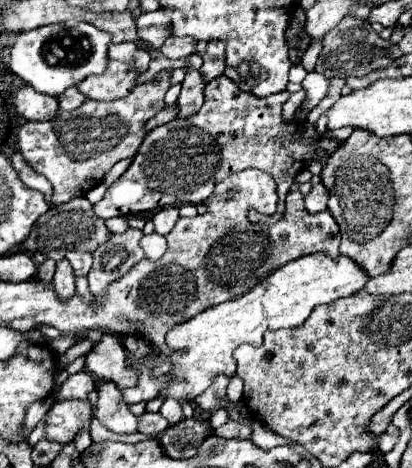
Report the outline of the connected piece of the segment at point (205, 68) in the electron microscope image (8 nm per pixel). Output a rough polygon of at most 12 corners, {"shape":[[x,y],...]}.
{"shape":[[209,41],[199,69],[203,83],[225,71],[225,41]]}

